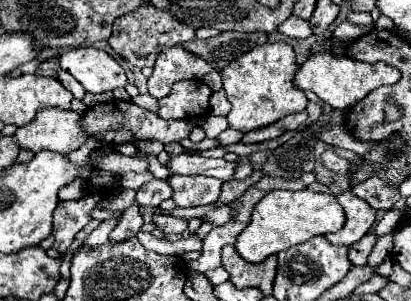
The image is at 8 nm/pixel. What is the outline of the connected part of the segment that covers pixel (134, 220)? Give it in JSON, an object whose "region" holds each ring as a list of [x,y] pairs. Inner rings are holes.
{"region":[[[134,201],[128,209],[122,211],[122,219],[116,225],[116,229],[110,233],[110,241],[122,241],[122,239],[136,237],[140,227],[142,227],[142,217],[138,211],[138,203]]]}

